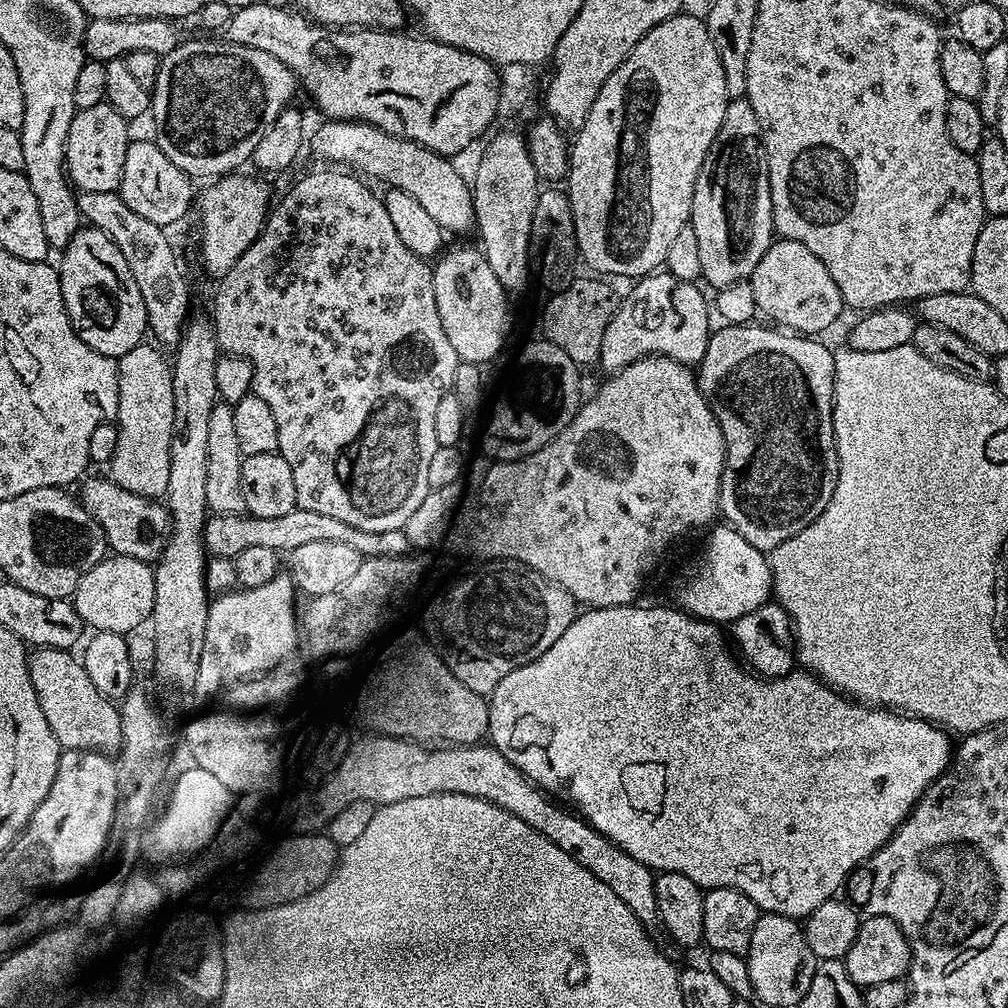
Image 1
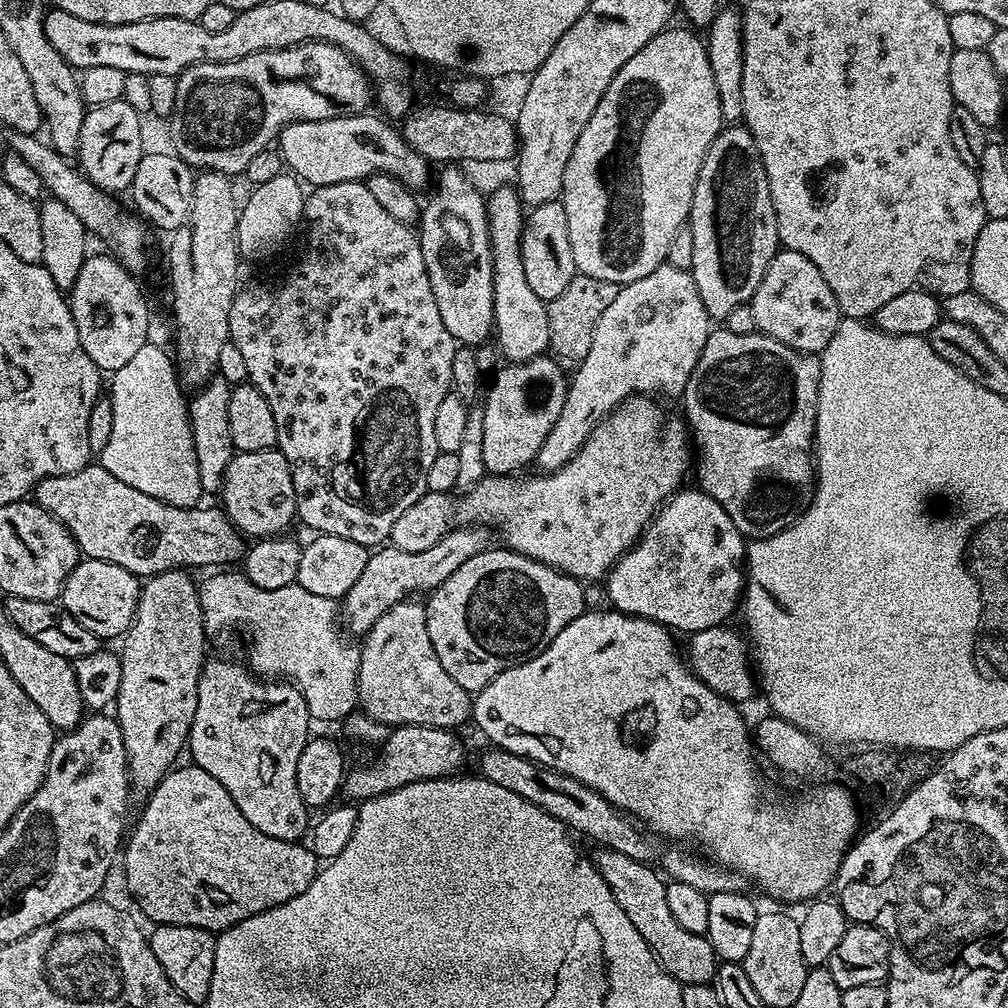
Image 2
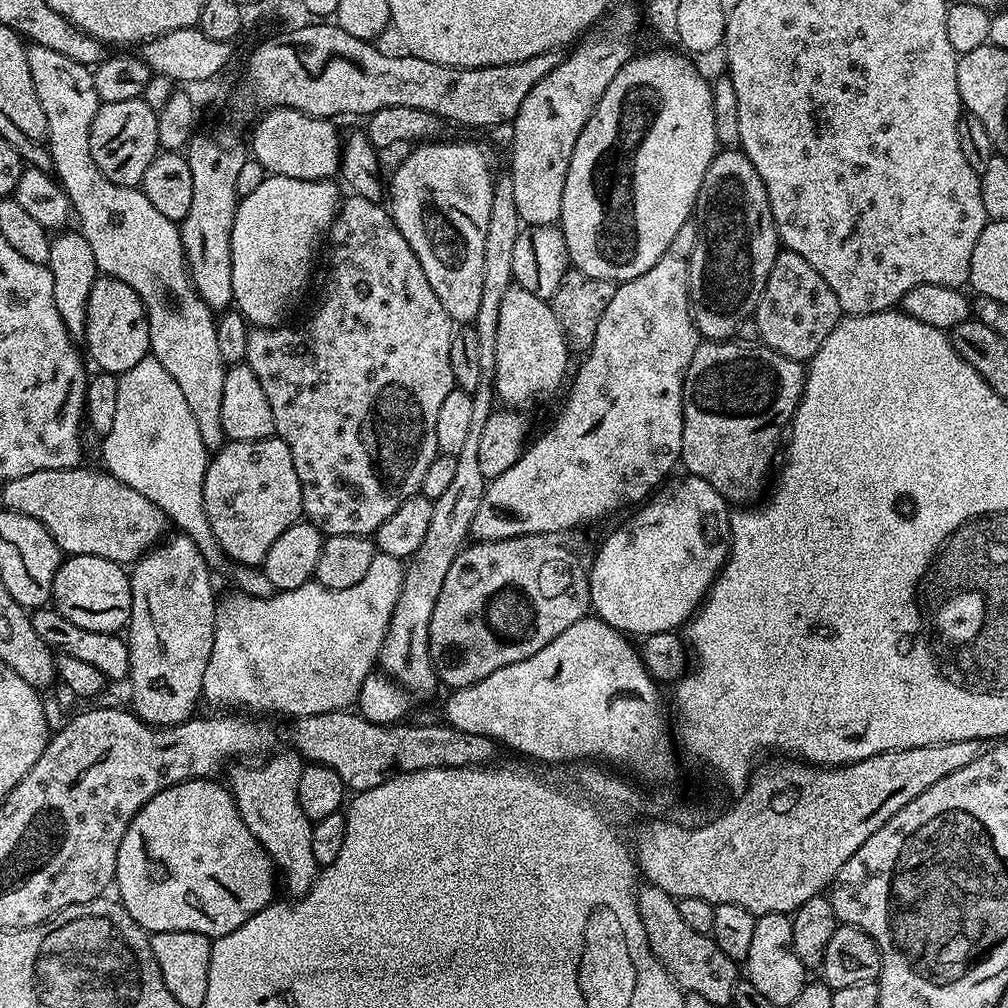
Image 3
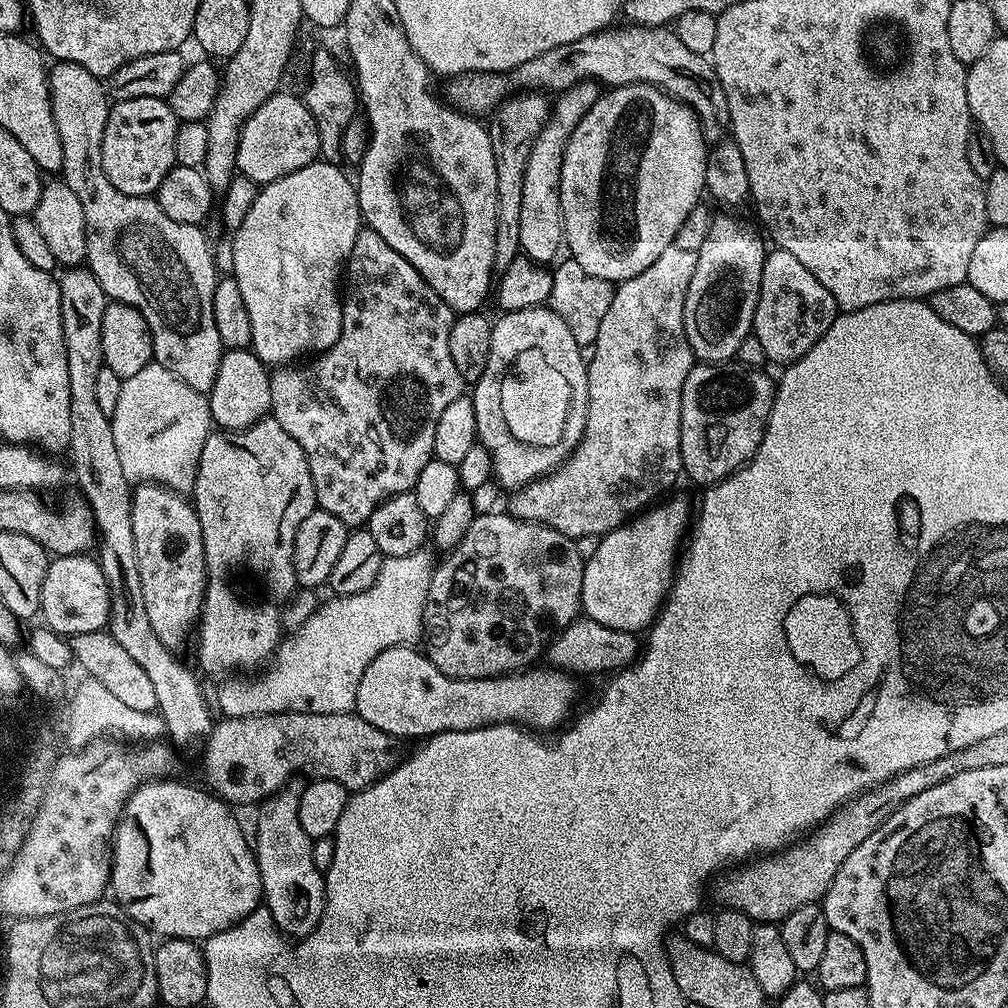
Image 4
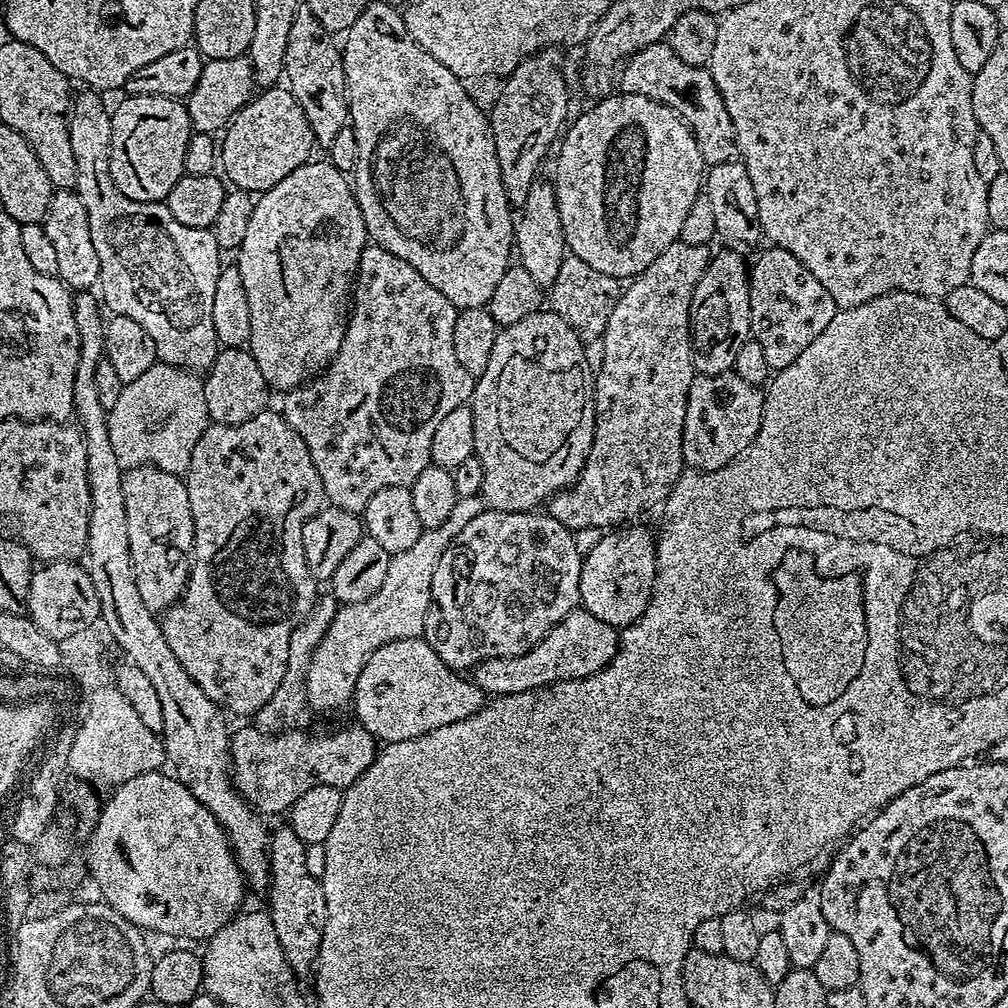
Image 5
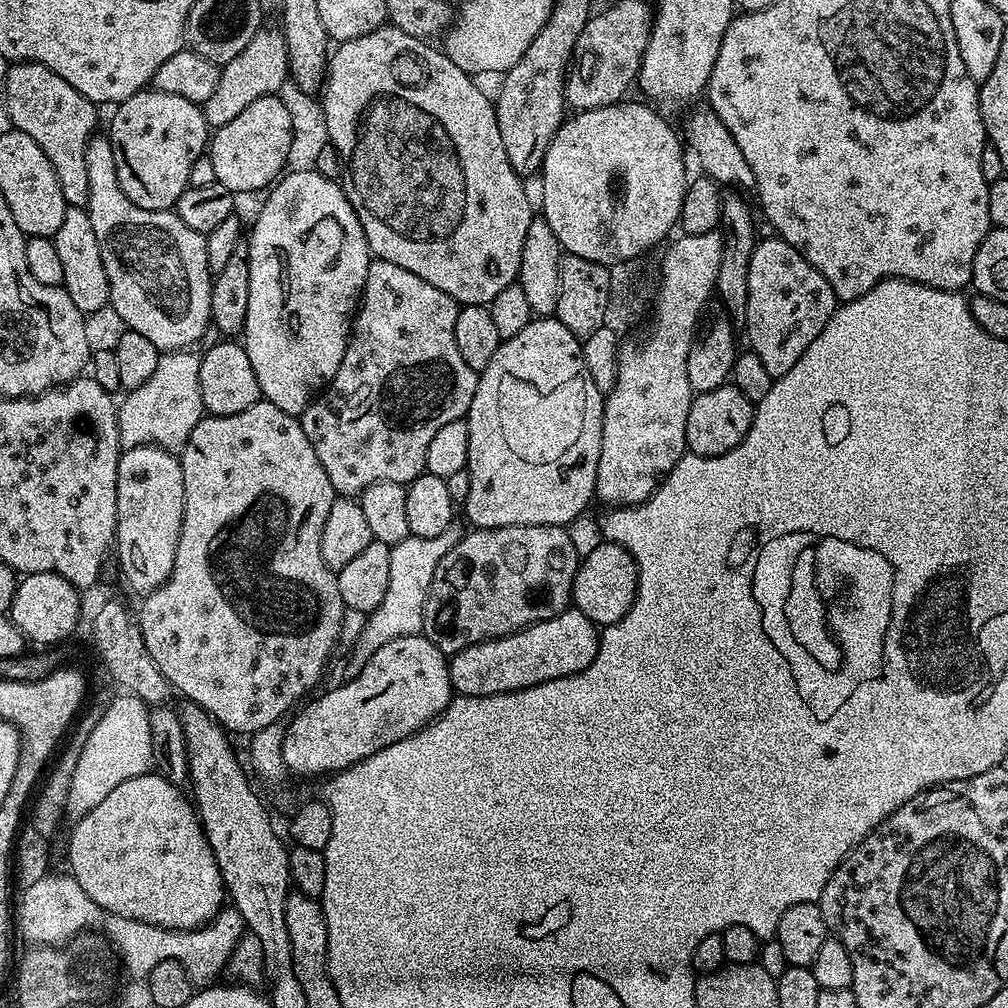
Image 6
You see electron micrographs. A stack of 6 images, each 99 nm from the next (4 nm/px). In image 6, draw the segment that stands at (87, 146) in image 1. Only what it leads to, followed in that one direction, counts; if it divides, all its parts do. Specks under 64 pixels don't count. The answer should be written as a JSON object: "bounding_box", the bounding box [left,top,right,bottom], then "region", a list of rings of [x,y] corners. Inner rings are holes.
{"bounding_box":[106,90,210,212],"region":[[[145,90],[135,92],[130,98],[115,105],[113,112],[116,113],[112,116],[112,125],[106,129],[106,135],[112,142],[114,166],[126,198],[130,198],[134,206],[142,206],[142,210],[166,212],[175,209],[178,198],[182,198],[182,194],[190,186],[188,179],[194,162],[205,155],[210,143],[210,129],[203,107],[186,98],[178,98],[178,94]]]}

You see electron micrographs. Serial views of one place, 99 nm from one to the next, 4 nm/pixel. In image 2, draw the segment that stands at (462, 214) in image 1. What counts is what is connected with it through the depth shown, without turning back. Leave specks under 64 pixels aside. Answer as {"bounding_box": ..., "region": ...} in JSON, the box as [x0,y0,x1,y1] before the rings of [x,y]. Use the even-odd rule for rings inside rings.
{"bounding_box":[278,115,430,190],"region":[[[372,115],[296,120],[285,125],[278,137],[278,151],[283,163],[287,167],[289,164],[293,168],[289,169],[308,186],[337,184],[347,180],[364,182],[373,172],[385,172],[398,178],[409,190],[427,189],[430,184],[429,160],[412,149],[401,133],[388,125],[391,123],[387,119]]]}

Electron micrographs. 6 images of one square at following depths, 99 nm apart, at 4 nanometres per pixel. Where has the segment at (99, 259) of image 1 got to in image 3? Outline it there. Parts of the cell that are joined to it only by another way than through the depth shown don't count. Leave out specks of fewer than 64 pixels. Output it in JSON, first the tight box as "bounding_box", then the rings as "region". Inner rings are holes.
{"bounding_box":[84,274,150,374],"region":[[[103,274],[97,275],[96,281],[94,282],[94,286],[90,286],[90,298],[86,302],[86,330],[84,331],[84,340],[86,341],[86,345],[88,344],[88,352],[87,355],[90,357],[92,355],[92,360],[96,363],[95,367],[99,369],[101,372],[115,372],[117,374],[125,372],[126,370],[130,370],[130,366],[135,366],[137,362],[142,362],[142,358],[146,355],[149,355],[150,352],[150,330],[148,329],[148,315],[146,314],[146,310],[144,309],[144,303],[138,298],[138,294],[134,294],[134,290],[130,286],[126,286],[126,282],[122,282],[118,278],[114,278],[113,276],[106,276]]]}

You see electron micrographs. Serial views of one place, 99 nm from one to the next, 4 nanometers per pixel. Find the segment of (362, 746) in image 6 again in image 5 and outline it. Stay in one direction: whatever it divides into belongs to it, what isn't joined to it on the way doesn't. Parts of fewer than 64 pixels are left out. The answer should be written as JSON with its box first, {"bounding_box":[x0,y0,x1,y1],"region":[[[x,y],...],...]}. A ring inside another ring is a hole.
{"bounding_box":[350,638,485,744],"region":[[[421,638],[390,642],[382,646],[382,650],[374,650],[374,654],[370,654],[370,662],[366,662],[366,666],[362,666],[362,674],[358,674],[350,708],[356,711],[355,723],[361,724],[377,741],[393,744],[438,730],[438,726],[450,726],[450,722],[462,722],[462,718],[470,718],[470,714],[484,707],[485,703],[485,693],[477,684],[457,669],[448,668],[446,662],[442,662],[442,658],[438,658],[438,654],[434,654],[432,647]]]}

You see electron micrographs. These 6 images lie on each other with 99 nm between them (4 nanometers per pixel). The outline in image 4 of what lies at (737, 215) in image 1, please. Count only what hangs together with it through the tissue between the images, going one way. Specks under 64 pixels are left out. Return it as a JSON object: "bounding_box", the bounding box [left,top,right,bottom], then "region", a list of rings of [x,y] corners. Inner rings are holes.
{"bounding_box":[684,216,766,361],"region":[[[736,216],[711,217],[710,232],[702,250],[696,253],[694,278],[690,278],[684,299],[684,329],[697,361],[731,361],[752,332],[766,255],[765,237],[757,232]]]}

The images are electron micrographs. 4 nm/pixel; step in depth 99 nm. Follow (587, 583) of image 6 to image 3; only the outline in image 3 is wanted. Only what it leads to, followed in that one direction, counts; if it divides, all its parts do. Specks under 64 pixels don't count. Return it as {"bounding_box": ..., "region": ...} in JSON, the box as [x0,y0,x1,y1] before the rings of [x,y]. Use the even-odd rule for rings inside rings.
{"bounding_box":[588,474,732,638],"region":[[[687,474],[677,475],[675,478],[669,479],[659,490],[652,493],[650,499],[643,506],[637,507],[636,512],[629,518],[625,524],[620,524],[604,541],[600,544],[600,549],[596,552],[596,557],[592,560],[592,568],[588,572],[588,585],[590,586],[590,598],[592,599],[590,608],[595,615],[601,620],[605,620],[610,626],[617,628],[619,632],[627,634],[632,638],[643,638],[650,634],[658,634],[659,632],[674,632],[683,629],[688,621],[695,616],[700,605],[703,604],[708,591],[712,589],[720,571],[724,569],[724,563],[728,560],[730,545],[732,543],[732,522],[730,519],[730,504],[724,499],[722,494],[718,494],[718,490],[714,490],[714,486],[710,486],[710,482],[706,482],[697,476]]]}

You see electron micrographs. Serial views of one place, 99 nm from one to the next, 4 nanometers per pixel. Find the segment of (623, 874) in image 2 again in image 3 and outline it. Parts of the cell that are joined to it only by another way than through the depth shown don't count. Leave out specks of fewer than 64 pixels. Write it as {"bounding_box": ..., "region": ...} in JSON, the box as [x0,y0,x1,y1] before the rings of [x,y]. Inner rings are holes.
{"bounding_box":[636,883,738,1006],"region":[[[645,883],[636,892],[636,905],[642,918],[642,930],[646,930],[646,938],[656,961],[664,967],[675,984],[684,992],[702,994],[706,1002],[713,1006],[731,1005],[732,991],[738,979],[737,961],[726,958],[722,950],[712,941],[711,936],[698,934],[698,930],[690,930],[682,914],[678,914],[676,900],[666,890],[658,890],[658,886]]]}

